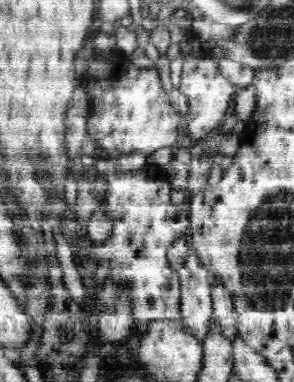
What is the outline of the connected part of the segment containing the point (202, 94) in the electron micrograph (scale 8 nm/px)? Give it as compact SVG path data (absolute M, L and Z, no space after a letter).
M188 56L184 62L184 68L182 68L179 89L188 97L188 103L190 103L190 110L187 114L187 134L193 141L197 141L208 138L220 130L222 127L220 122L223 122L224 116L231 112L232 96L235 96L238 87L229 77L221 73L220 61L216 66L214 58L192 60L192 56Z

